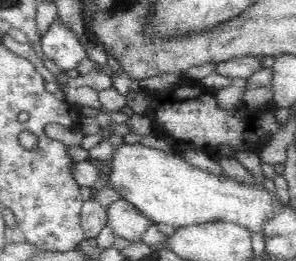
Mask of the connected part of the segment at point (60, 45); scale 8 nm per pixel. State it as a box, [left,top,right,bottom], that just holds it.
[40,19,86,71]

